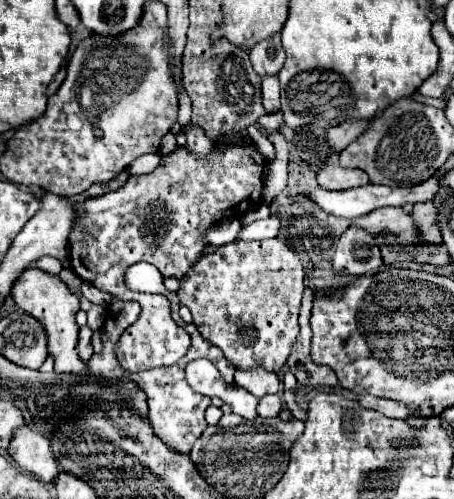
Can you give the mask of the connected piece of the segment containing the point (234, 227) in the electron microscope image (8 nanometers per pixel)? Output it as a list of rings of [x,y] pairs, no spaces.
[[[231,219],[231,221],[221,221],[217,225],[213,225],[213,229],[209,231],[209,243],[211,245],[223,245],[223,243],[231,243],[237,239],[237,233],[241,229],[239,219]]]

